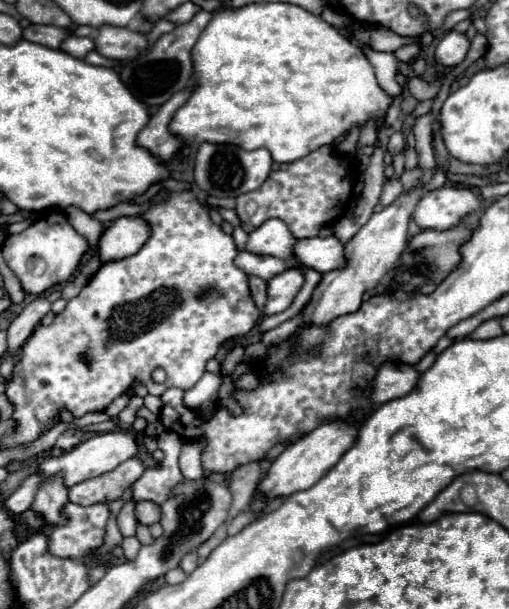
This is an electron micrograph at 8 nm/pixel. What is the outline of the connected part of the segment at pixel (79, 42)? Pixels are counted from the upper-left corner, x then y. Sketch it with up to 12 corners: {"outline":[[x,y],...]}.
{"outline":[[70,35],[62,43],[62,51],[84,59],[92,49],[90,37]]}

